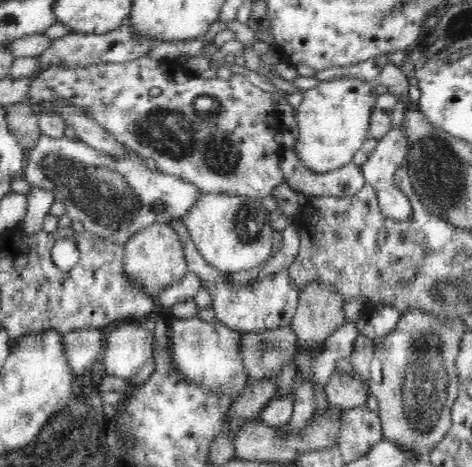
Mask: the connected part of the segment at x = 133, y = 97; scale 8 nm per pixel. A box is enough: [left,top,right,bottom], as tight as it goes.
[26,60,284,198]

